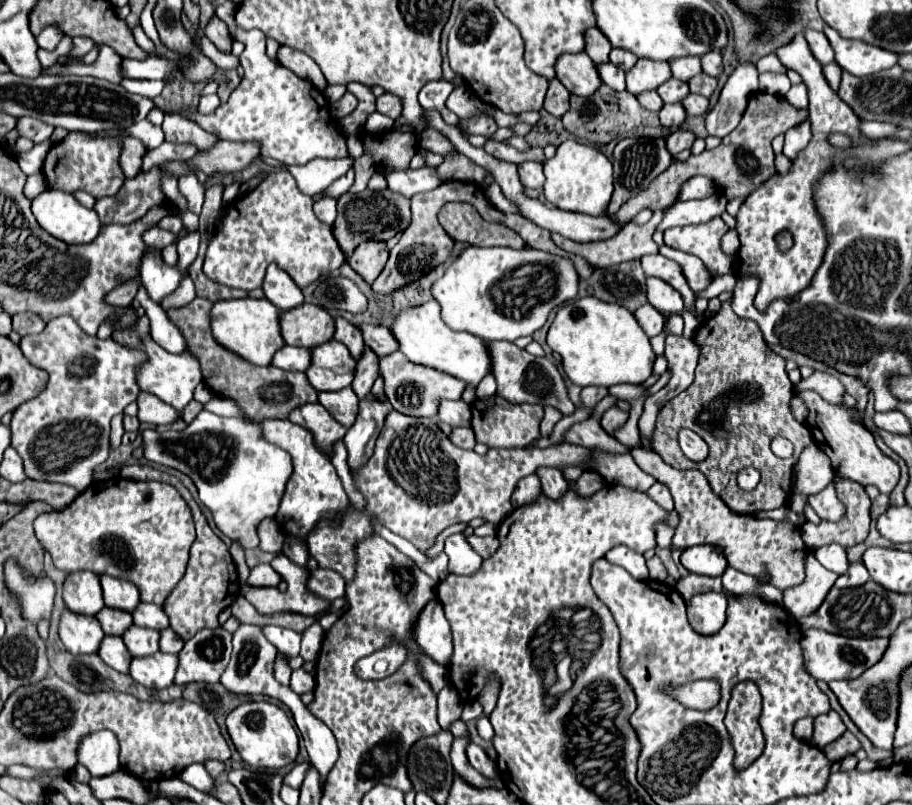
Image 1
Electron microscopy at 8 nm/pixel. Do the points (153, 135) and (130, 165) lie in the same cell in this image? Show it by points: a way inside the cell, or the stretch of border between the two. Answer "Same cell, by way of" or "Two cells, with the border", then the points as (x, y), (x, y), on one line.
Two cells, with the border (124, 135), (139, 138), (143, 143), (146, 144), (147, 150)

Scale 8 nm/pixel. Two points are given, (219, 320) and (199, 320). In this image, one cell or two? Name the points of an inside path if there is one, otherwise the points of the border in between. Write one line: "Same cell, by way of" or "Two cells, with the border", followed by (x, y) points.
Two cells, with the border (213, 303), (209, 313), (213, 339), (222, 348), (226, 348), (227, 351), (233, 352), (236, 356), (240, 356), (240, 358), (253, 364)

